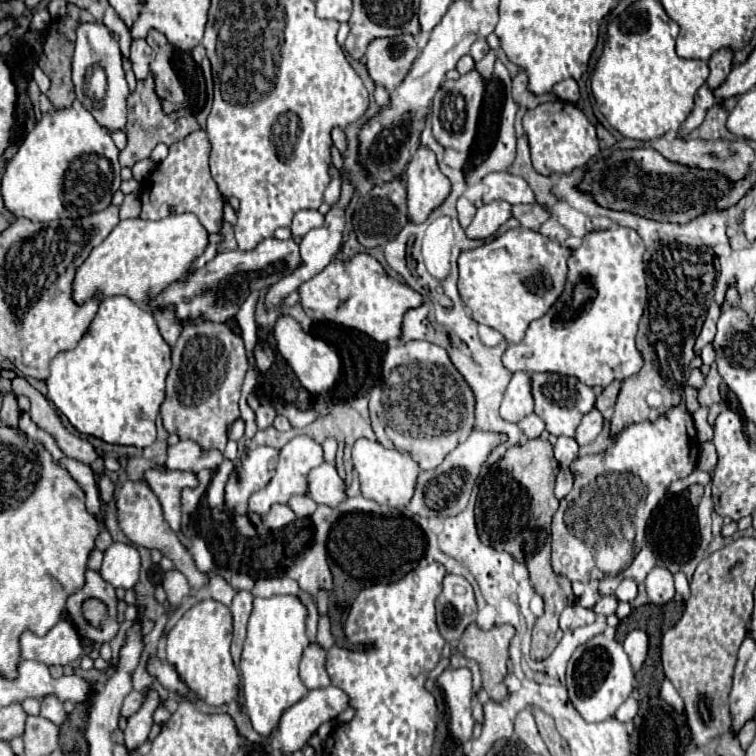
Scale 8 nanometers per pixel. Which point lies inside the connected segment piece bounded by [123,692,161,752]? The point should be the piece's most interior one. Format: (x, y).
(138, 726)

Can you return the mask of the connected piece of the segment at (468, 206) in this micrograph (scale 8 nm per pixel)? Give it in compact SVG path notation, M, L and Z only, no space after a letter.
M461 196L459 200L457 200L457 218L459 218L459 224L463 226L463 228L467 228L469 226L469 222L471 222L471 218L475 216L475 206L465 198L465 196Z

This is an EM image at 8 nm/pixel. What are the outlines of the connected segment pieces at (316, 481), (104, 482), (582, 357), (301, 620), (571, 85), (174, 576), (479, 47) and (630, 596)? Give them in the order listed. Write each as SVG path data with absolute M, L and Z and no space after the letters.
M323 462L321 466L313 468L309 472L309 496L317 504L325 506L339 506L343 500L347 500L345 494L345 482L337 474L335 466L329 462Z
M103 474L101 476L101 480L99 480L99 494L101 494L101 500L105 502L105 504L109 504L111 500L113 500L113 482Z
M609 228L589 232L583 236L583 244L571 252L569 276L565 290L557 304L541 318L529 324L525 338L507 346L503 354L503 366L509 372L557 372L561 376L575 376L587 386L607 386L613 380L627 380L641 368L641 356L635 348L637 324L647 304L643 240L633 228Z
M295 596L255 598L253 602L241 654L241 676L249 720L255 732L259 732L263 738L273 738L283 712L309 692L297 672L301 652L309 644L305 634L305 618L307 608Z
M563 80L553 88L553 94L565 102L577 102L579 100L579 86L575 80Z
M167 570L163 574L163 588L167 592L167 600L171 606L179 606L183 596L189 594L189 582L185 580L185 576L179 570Z
M479 38L479 40L473 42L473 46L471 46L471 50L469 50L469 56L471 56L475 62L479 62L479 60L485 56L487 50L489 50L489 44L485 42L485 38Z
M625 578L625 580L619 584L619 588L615 590L615 596L617 596L619 600L623 600L623 602L635 600L635 596L637 596L637 582L631 580L631 578Z

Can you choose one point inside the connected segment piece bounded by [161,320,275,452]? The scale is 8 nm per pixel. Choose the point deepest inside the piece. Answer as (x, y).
(209, 352)

